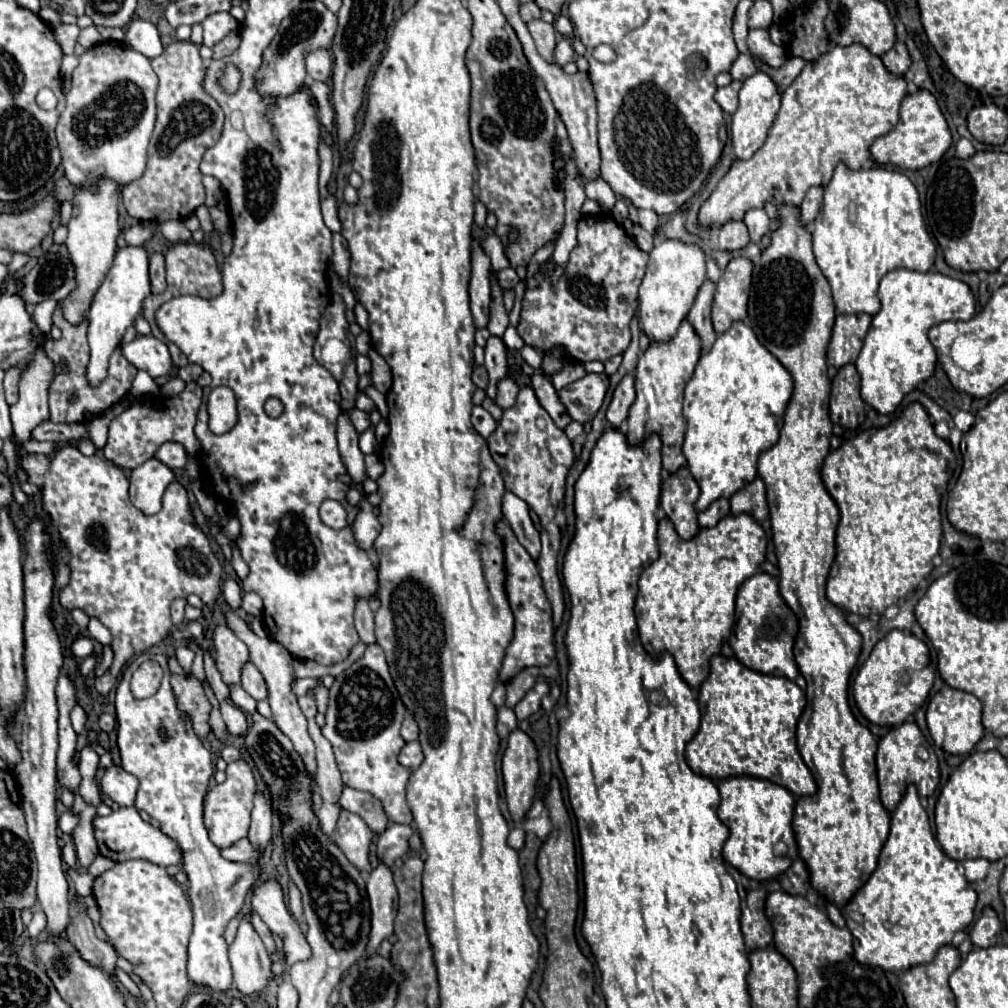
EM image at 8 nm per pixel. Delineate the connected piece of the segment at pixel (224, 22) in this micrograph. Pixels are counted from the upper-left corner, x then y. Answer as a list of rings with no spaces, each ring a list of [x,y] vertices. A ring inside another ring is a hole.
[[[216,12],[216,14],[206,16],[202,26],[204,26],[204,46],[212,48],[224,36],[238,30],[238,20],[234,16],[230,16],[230,12]]]

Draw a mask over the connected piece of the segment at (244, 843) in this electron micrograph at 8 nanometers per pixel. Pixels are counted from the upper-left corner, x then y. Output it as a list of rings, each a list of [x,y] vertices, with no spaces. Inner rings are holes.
[[[242,838],[236,842],[236,846],[230,846],[228,850],[220,850],[224,858],[232,862],[250,862],[250,860],[260,860],[264,856],[264,850],[258,850],[248,838]]]

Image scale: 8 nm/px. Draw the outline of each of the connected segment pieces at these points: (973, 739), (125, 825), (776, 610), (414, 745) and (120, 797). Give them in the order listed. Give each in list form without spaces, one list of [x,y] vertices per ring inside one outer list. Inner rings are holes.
[[[942,686],[940,692],[936,692],[928,704],[926,710],[926,722],[930,736],[934,738],[936,746],[950,754],[968,754],[974,750],[974,746],[980,742],[984,736],[984,726],[982,726],[982,702],[968,692],[954,690],[950,686]]]
[[[118,808],[108,816],[96,816],[92,820],[92,826],[94,826],[94,836],[98,842],[100,854],[110,858],[112,862],[142,858],[142,860],[154,862],[162,868],[180,862],[182,852],[176,846],[176,842],[172,842],[172,838],[168,838],[160,828],[154,828],[152,824],[144,822],[136,808]]]
[[[766,572],[748,578],[738,592],[736,614],[736,630],[730,636],[730,646],[734,648],[736,658],[756,672],[794,680],[798,676],[798,666],[792,656],[792,646],[798,634],[798,618],[780,598],[778,580]]]
[[[408,742],[404,748],[402,748],[402,752],[400,752],[400,756],[398,756],[398,762],[404,766],[404,768],[408,768],[408,770],[416,770],[420,764],[422,764],[422,748],[420,748],[420,744],[418,742]]]
[[[110,766],[100,778],[100,790],[120,806],[134,806],[138,778],[124,772],[120,766]]]

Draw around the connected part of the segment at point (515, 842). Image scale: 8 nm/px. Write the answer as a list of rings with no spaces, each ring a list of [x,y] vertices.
[[[520,826],[512,828],[510,830],[510,836],[508,836],[508,844],[514,848],[514,850],[520,850],[524,846],[524,830]]]

